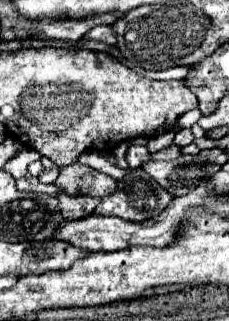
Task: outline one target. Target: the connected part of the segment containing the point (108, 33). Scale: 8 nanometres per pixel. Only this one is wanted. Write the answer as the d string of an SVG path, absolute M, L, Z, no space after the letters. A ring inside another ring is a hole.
M99 25L94 27L84 38L87 40L104 42L108 45L115 45L117 42L115 32L109 25Z

